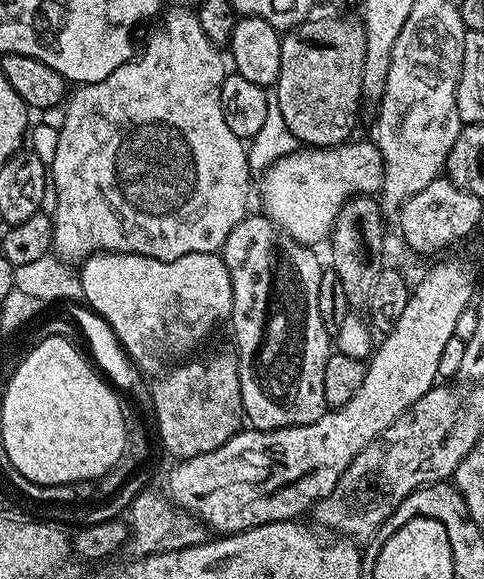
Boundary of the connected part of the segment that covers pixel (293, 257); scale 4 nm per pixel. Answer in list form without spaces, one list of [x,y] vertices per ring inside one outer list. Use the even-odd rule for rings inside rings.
[[[249,214],[245,216],[234,230],[230,230],[230,238],[226,238],[222,255],[226,266],[230,270],[230,282],[232,283],[232,314],[230,325],[236,335],[237,348],[234,349],[238,374],[240,375],[240,393],[242,394],[242,406],[247,423],[256,430],[270,428],[288,428],[291,424],[309,424],[326,411],[324,395],[322,394],[322,374],[326,371],[326,362],[330,355],[330,337],[326,326],[322,326],[322,314],[318,314],[318,286],[322,282],[322,274],[325,269],[320,265],[320,260],[315,256],[313,249],[306,244],[300,244],[294,238],[287,236],[274,221],[263,214]]]

